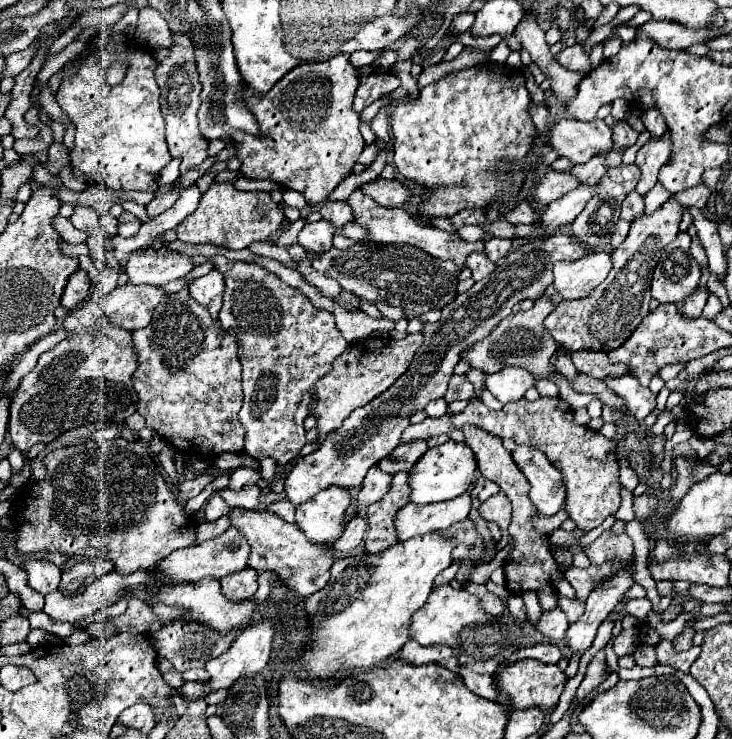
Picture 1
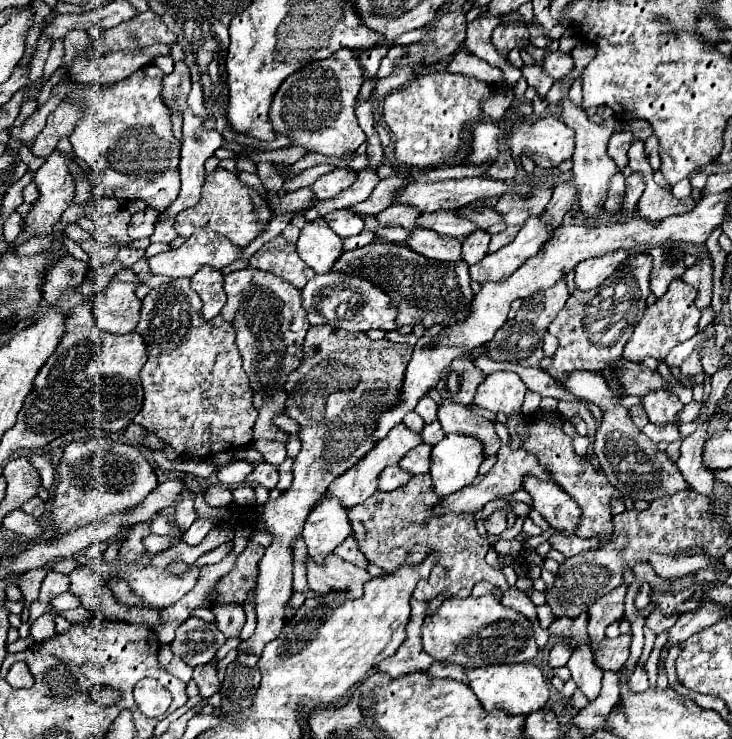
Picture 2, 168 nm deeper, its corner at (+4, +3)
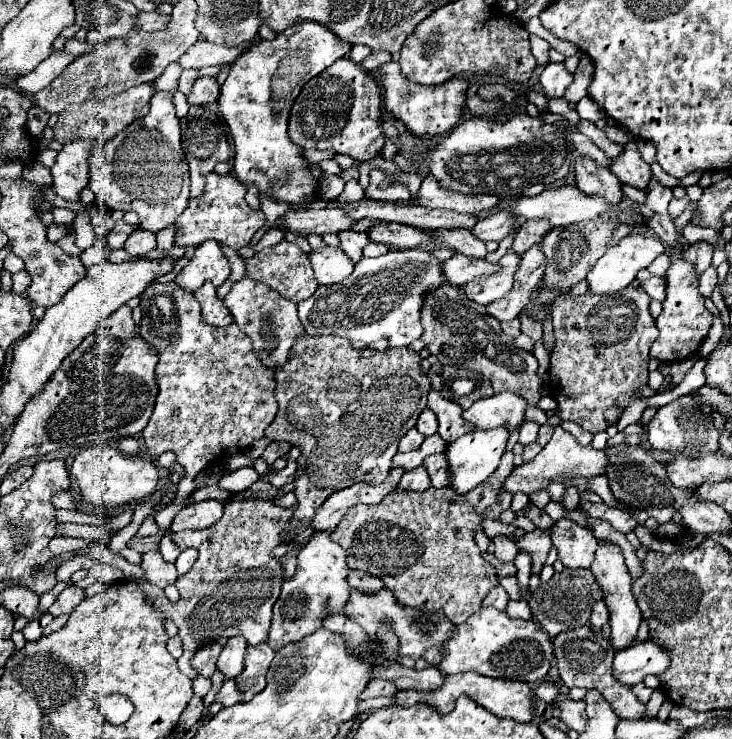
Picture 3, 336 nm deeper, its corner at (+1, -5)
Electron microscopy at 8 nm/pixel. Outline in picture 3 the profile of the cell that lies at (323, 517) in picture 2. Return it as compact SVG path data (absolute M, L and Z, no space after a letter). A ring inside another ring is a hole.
M315 531L297 555L297 571L293 579L283 583L281 595L275 601L271 633L267 639L273 651L279 651L279 647L303 639L303 635L309 635L311 631L315 631L315 627L321 627L321 619L323 615L327 615L327 611L343 613L343 603L347 603L349 591L347 571L347 553L343 551L343 547L331 541L329 531Z

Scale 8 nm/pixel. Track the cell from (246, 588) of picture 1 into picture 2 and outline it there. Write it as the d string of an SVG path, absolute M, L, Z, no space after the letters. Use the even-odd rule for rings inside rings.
M220 605L214 609L214 615L216 615L216 625L226 635L226 639L240 635L242 625L246 621L246 613L242 611L240 605L236 605L236 607L234 605Z

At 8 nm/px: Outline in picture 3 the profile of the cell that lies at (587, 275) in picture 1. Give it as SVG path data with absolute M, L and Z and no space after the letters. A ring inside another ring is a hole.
M631 233L627 235L625 239L621 239L619 245L611 247L595 265L593 269L587 273L587 283L589 283L589 291L591 293L597 293L597 295L603 295L603 293L617 293L621 289L625 289L639 273L639 269L645 269L651 265L651 261L665 253L665 245L661 239L655 239L655 237L645 237L645 235L637 235L637 233Z

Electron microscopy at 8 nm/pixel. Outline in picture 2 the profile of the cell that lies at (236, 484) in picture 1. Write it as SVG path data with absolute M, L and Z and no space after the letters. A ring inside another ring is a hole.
M262 461L262 463L256 465L256 469L254 469L244 481L250 483L250 485L260 483L260 485L264 485L264 487L268 487L268 489L274 489L276 483L278 483L278 467Z

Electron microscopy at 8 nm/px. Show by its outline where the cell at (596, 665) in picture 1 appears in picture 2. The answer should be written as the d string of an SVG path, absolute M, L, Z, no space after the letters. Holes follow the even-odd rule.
M620 585L616 587L616 591L610 591L608 595L604 595L604 599L598 599L588 609L588 635L594 647L604 639L604 629L622 617L624 595L626 595L626 585Z

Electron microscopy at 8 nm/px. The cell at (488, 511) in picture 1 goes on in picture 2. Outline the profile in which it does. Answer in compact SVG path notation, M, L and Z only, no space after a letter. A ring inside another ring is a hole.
M494 511L486 521L486 531L488 535L500 535L506 531L506 511Z

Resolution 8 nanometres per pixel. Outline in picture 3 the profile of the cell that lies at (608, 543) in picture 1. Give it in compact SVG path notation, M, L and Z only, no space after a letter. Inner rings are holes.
M536 530L535 532L527 532L520 537L516 543L519 550L531 553L532 569L529 580L529 590L534 591L541 584L540 572L547 558L549 549L553 547L549 533L547 531Z

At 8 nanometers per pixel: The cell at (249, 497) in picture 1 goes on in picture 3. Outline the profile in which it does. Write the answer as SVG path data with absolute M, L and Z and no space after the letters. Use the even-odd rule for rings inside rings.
M201 501L195 505L183 507L171 525L171 531L183 531L183 529L205 529L213 525L223 515L223 503L221 501Z

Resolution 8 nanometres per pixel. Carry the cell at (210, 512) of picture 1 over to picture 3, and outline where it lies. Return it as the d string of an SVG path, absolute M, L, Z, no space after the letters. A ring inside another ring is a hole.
M189 547L189 549L181 551L181 553L179 553L179 557L177 557L177 561L175 561L177 571L179 571L179 573L187 573L187 571L191 569L191 565L195 563L197 553L199 553L199 551L197 551L195 547Z

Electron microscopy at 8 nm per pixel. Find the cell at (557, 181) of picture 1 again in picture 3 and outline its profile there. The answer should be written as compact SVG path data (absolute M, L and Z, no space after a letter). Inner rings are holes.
M499 211L499 213L495 213L495 215L491 215L491 217L483 219L483 221L477 221L471 231L479 239L485 239L485 241L501 241L513 231L515 219L517 217L509 215L507 211Z

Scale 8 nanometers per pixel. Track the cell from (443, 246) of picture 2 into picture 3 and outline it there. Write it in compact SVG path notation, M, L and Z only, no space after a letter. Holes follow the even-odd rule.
M455 253L447 261L441 261L441 271L453 285L469 283L471 279L479 275L491 275L491 271L497 271L497 269L499 265L491 265L485 259L473 259L473 257L465 257L459 253Z

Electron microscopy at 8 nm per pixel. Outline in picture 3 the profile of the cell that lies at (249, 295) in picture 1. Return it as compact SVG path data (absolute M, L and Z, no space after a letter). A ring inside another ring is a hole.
M249 277L235 281L231 291L225 295L223 303L231 311L239 329L243 329L243 333L253 341L253 353L259 357L259 361L269 369L283 367L289 359L293 343L305 333L297 317L297 305L287 297L279 295L277 291L273 291L271 287L267 287L265 283Z

